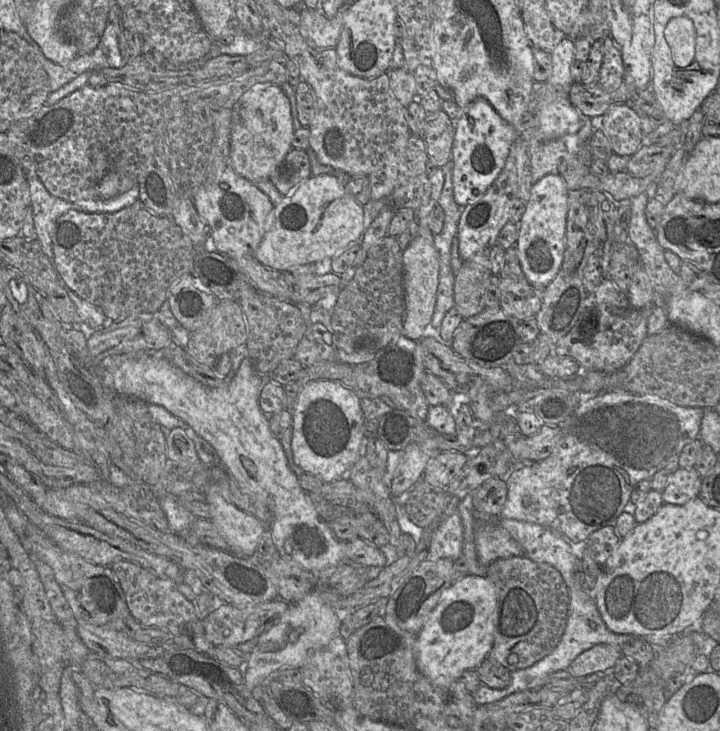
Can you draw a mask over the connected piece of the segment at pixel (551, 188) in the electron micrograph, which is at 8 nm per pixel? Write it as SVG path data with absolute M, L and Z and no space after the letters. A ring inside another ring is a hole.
M558 173L547 174L532 186L526 210L518 224L515 247L523 273L536 287L546 287L556 277L562 266L571 196L572 193Z

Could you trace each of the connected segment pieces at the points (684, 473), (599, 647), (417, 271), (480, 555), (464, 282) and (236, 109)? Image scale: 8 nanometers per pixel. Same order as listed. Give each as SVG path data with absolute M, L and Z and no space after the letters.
M694 467L675 469L661 492L663 502L674 505L687 503L698 496L702 479Z
M597 644L579 654L566 670L575 677L608 672L621 656L620 646Z
M441 168L429 176L421 204L415 210L418 232L409 246L403 250L403 286L405 298L405 315L402 334L413 341L419 341L424 336L426 327L430 324L437 300L439 283L439 255L434 246L434 235L429 227L429 216L437 206L444 185L444 173Z
M475 520L474 538L477 558L483 565L500 558L524 557L519 543L499 523L479 524Z
M487 252L466 260L456 272L454 282L455 307L464 319L475 316L485 309L491 274Z
M273 83L253 85L233 107L230 166L237 174L253 183L268 179L293 148L294 131L290 101L282 88Z

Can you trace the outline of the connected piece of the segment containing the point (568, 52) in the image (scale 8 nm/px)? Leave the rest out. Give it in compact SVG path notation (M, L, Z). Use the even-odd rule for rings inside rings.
M565 37L551 53L552 74L546 81L548 82L548 95L534 111L537 112L538 127L532 131L532 134L524 136L529 144L562 138L567 134L576 134L580 130L583 117L569 100L569 90L574 83L571 76L574 57L574 40L569 37Z

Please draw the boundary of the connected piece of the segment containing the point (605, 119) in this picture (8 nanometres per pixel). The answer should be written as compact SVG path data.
M630 104L612 105L599 120L615 154L632 156L643 145L641 116Z

